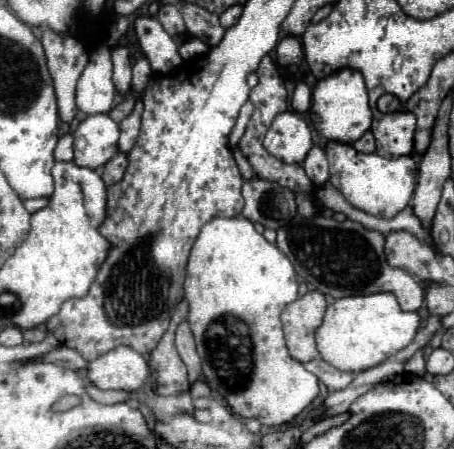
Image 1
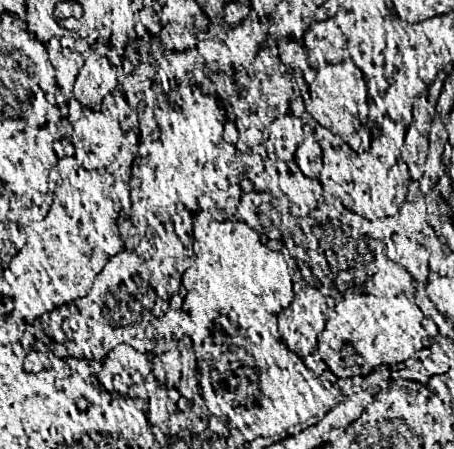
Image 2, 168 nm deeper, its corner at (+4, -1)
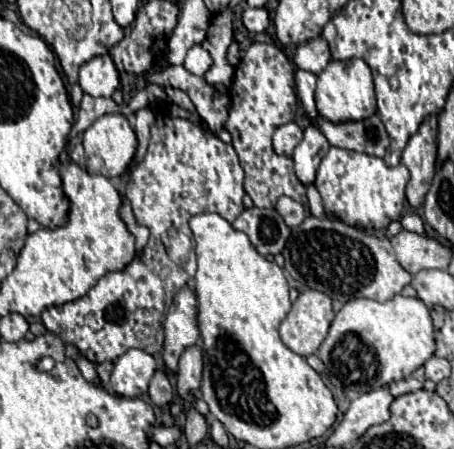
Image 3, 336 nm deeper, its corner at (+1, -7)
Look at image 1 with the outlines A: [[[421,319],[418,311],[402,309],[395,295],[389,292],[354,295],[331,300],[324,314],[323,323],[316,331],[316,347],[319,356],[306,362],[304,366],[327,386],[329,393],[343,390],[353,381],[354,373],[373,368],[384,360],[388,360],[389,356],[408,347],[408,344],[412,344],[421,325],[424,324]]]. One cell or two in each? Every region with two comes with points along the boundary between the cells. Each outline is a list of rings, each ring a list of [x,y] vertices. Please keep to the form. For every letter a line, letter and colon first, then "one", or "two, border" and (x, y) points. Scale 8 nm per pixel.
A: two, border (318, 356), (338, 369), (353, 373)

